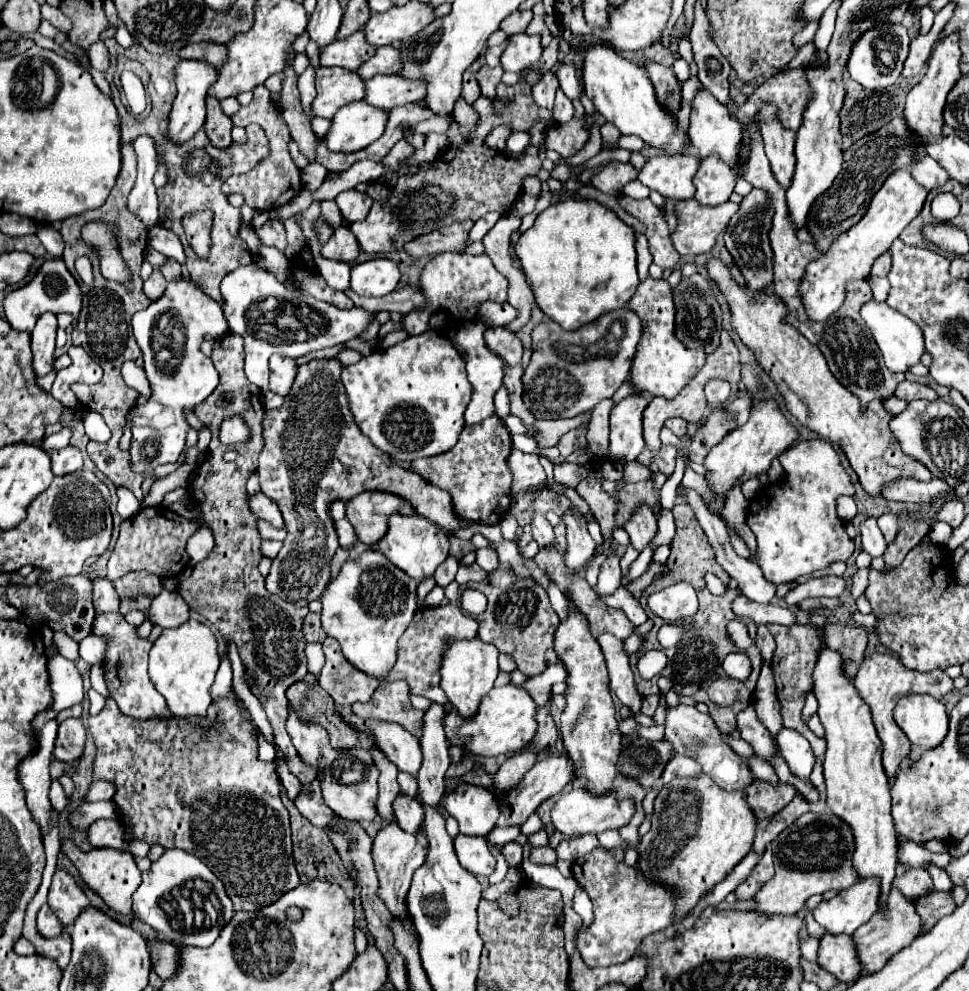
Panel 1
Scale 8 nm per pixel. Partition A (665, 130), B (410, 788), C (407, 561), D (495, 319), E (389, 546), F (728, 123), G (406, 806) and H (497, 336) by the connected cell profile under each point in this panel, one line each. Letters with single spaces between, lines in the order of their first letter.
A
B
C E
D
F
G
H

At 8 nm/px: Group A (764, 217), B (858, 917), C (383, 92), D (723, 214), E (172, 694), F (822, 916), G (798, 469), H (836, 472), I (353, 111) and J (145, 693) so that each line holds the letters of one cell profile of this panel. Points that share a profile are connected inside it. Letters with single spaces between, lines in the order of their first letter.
A
B F
C
D
E
G H
I
J

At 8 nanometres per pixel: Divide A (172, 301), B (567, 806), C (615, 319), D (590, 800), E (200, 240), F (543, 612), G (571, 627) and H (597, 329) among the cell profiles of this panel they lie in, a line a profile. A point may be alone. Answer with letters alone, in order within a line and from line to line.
A
B D
C H
E
F
G

